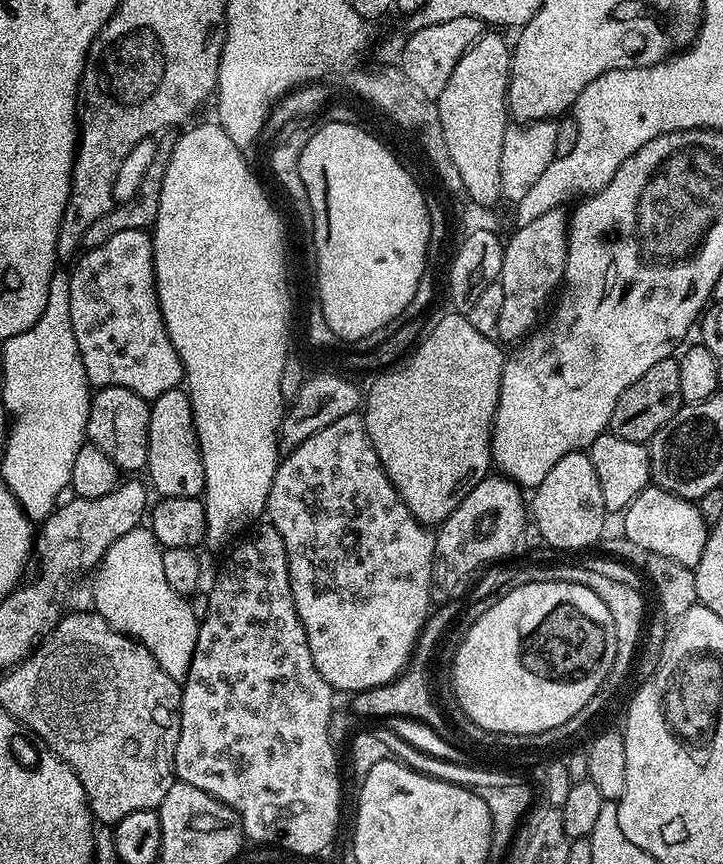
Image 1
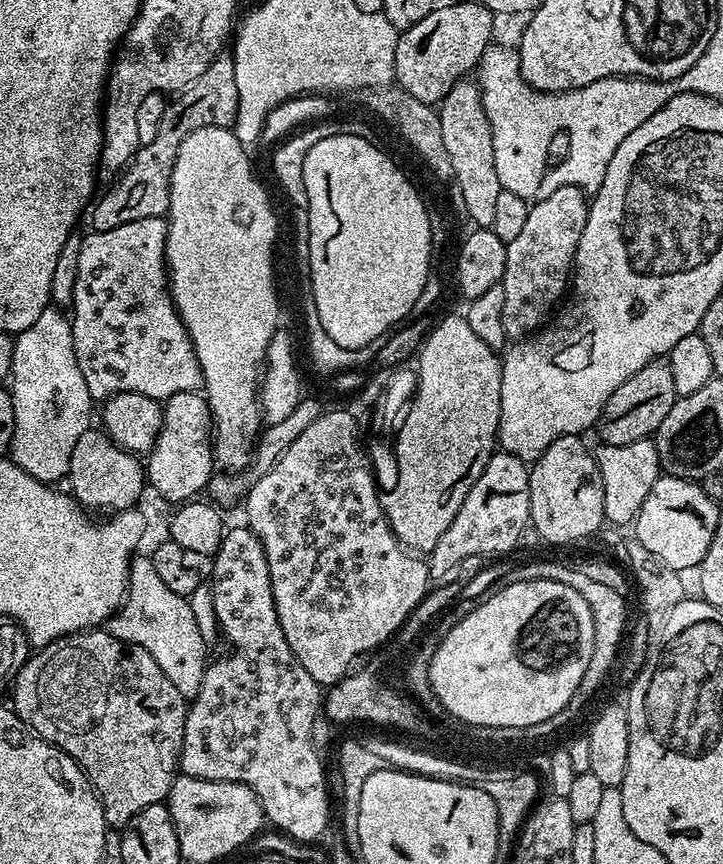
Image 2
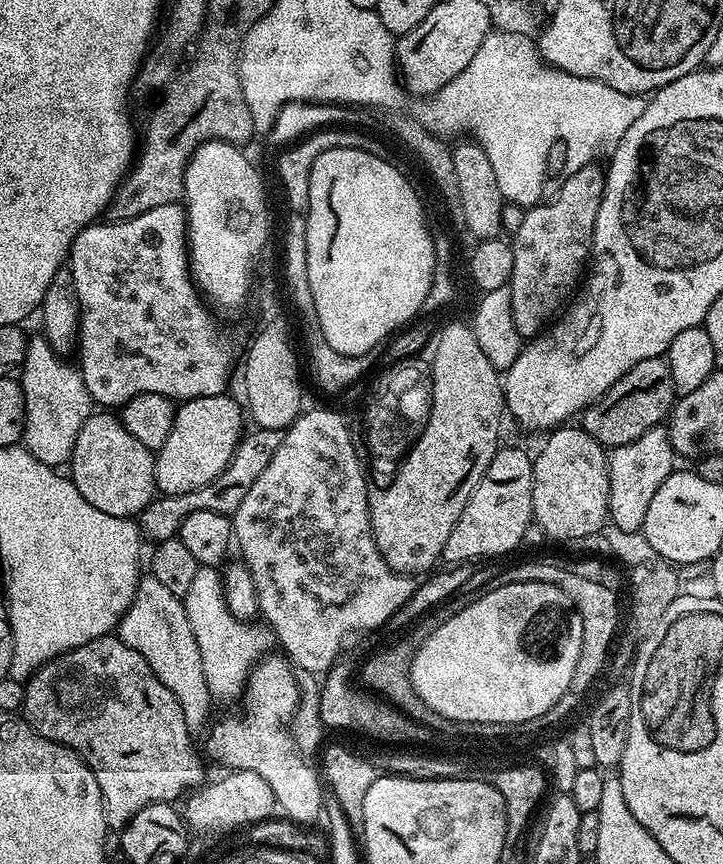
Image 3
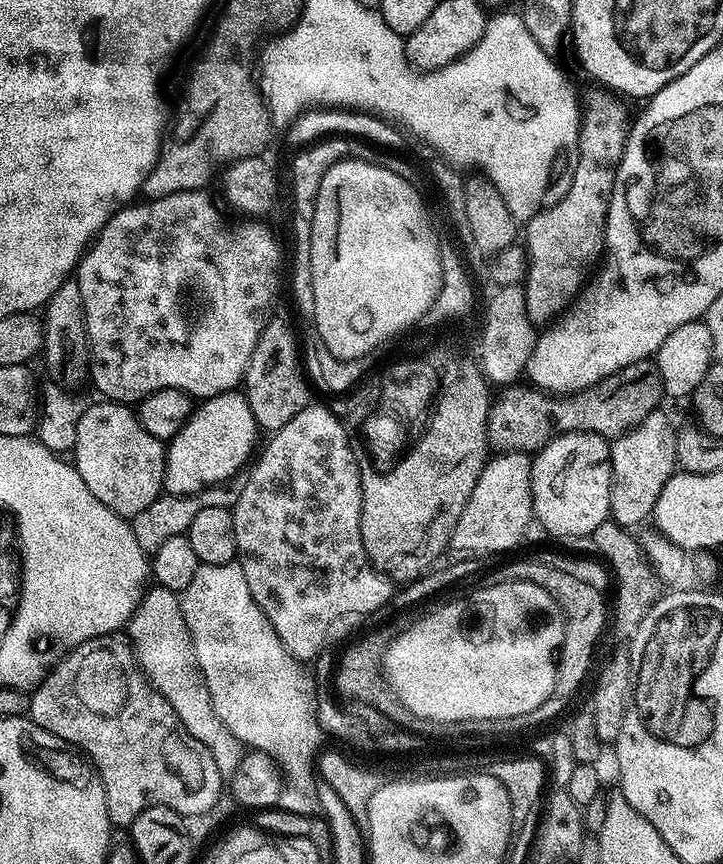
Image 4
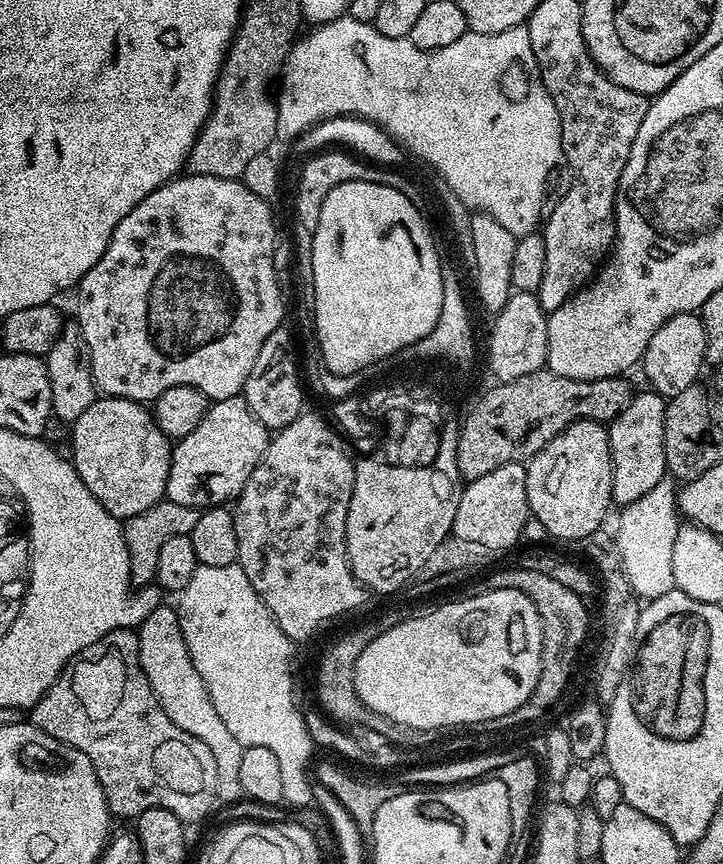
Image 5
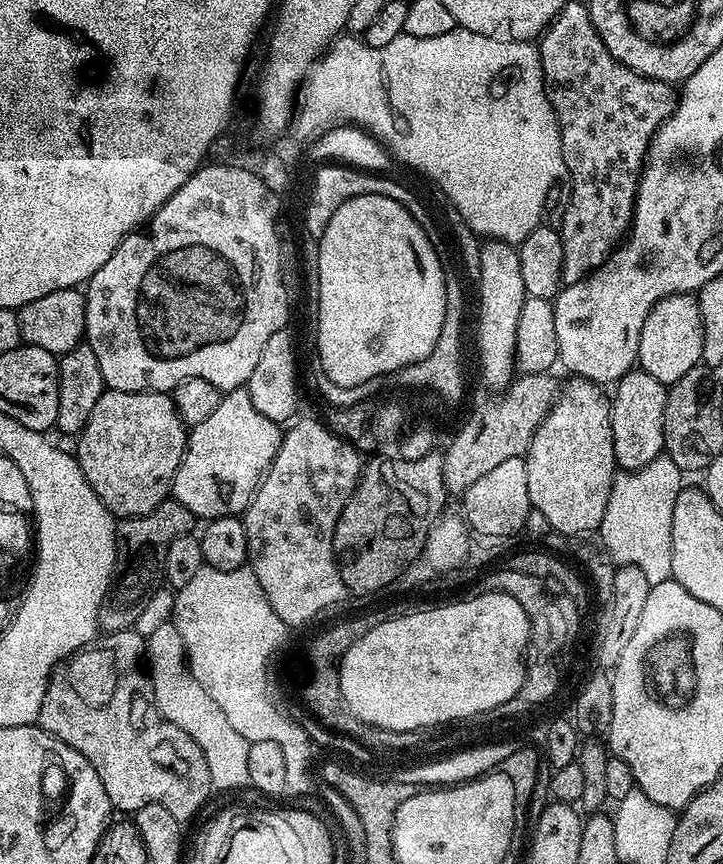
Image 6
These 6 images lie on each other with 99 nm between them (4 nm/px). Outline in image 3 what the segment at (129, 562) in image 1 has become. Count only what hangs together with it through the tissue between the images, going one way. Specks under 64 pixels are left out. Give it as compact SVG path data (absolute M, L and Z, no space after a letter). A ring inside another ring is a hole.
M151 574L145 575L137 583L134 598L120 620L118 635L123 644L138 650L138 654L146 658L156 677L168 687L174 698L178 698L178 706L182 706L188 731L199 733L199 728L203 729L209 723L208 715L212 712L214 698L206 686L202 654L194 638L194 630L186 618L183 599L170 594L170 590L166 590L158 578Z

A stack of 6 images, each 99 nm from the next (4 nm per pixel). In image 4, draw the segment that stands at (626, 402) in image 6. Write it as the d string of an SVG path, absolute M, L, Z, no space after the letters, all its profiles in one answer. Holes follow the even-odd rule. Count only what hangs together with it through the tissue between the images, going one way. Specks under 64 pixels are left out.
M663 411L651 412L638 426L629 432L623 432L615 437L610 444L610 463L612 466L612 493L610 494L610 516L617 524L629 530L635 529L635 524L640 524L644 519L651 517L656 510L658 494L662 494L662 486L677 471L676 462L676 437L677 429L672 429L672 424L662 414Z

